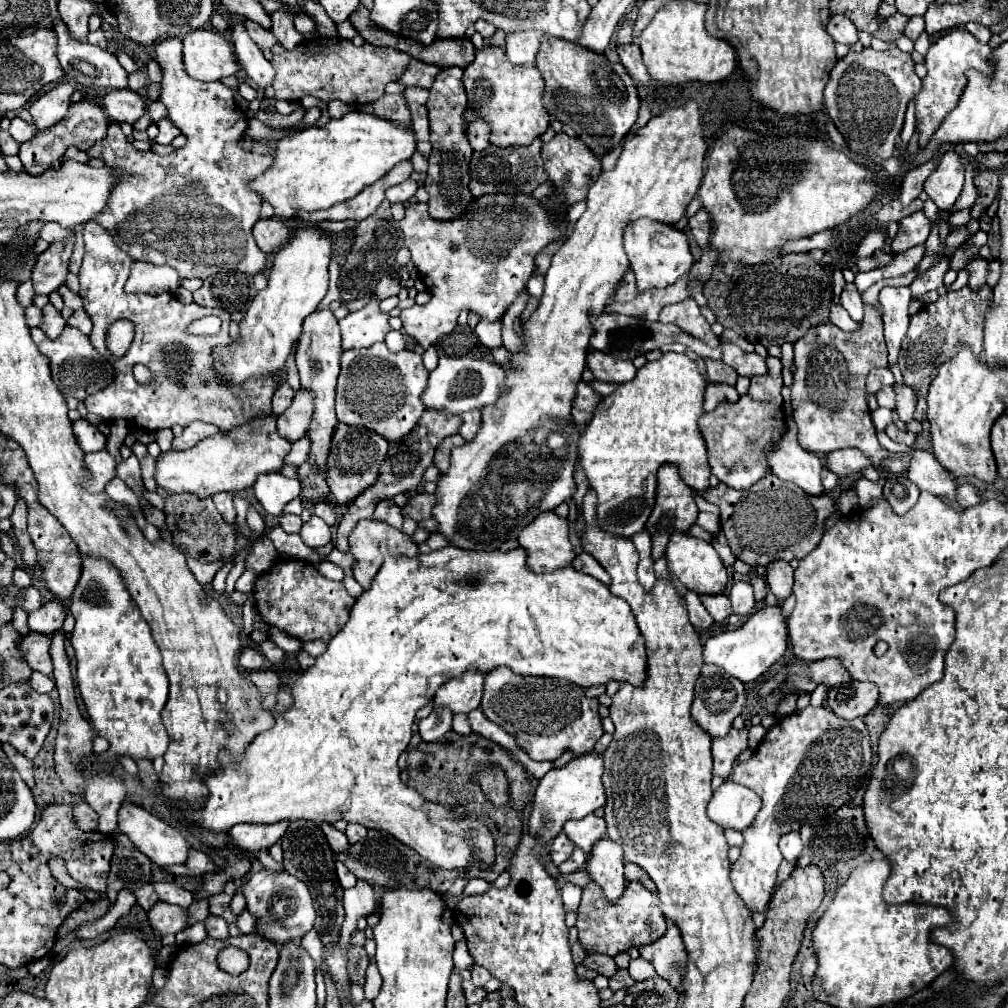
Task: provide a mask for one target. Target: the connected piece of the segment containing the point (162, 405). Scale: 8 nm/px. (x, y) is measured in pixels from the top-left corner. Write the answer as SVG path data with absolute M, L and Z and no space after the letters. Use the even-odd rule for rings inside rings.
M90 220L84 224L84 244L86 254L78 278L84 310L94 322L90 340L92 346L116 368L114 382L104 392L96 392L84 400L88 412L104 420L124 418L152 432L160 428L172 428L174 424L188 426L194 420L216 424L222 432L226 432L272 410L272 376L252 378L238 388L226 388L226 378L218 376L210 366L210 348L216 344L228 344L230 340L230 314L226 310L204 308L196 302L182 304L174 294L128 294L124 284L130 276L130 264L134 264L134 260L114 244L110 232L106 232L106 228L102 228L98 222ZM208 314L216 314L222 320L222 330L216 336L186 334L186 326L192 320L204 318ZM118 320L130 320L136 326L134 340L122 358L116 358L106 346L108 328ZM138 362L146 364L154 374L158 374L160 382L154 386L140 386L132 376L132 366Z

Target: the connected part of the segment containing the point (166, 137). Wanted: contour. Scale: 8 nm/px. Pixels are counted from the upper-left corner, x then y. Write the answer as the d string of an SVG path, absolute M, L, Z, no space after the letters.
M168 118L160 120L160 122L158 122L158 128L160 128L160 134L156 136L156 142L158 142L158 144L172 144L172 140L180 134L180 130L178 130Z

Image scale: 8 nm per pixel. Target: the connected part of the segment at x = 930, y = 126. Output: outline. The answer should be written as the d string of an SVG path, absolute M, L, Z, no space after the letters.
M954 28L942 38L938 38L928 54L926 54L926 68L928 74L922 80L922 90L916 96L916 128L920 130L920 146L926 146L932 134L942 124L944 116L956 106L964 86L966 86L966 70L974 68L980 70L984 76L994 74L994 62L990 60L992 48L988 44L980 44L968 30Z

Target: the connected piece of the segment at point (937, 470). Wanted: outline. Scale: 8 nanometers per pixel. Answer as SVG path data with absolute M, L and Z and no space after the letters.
M916 450L910 466L908 466L908 480L914 482L920 492L930 492L938 498L956 500L956 480L934 456L926 450Z

